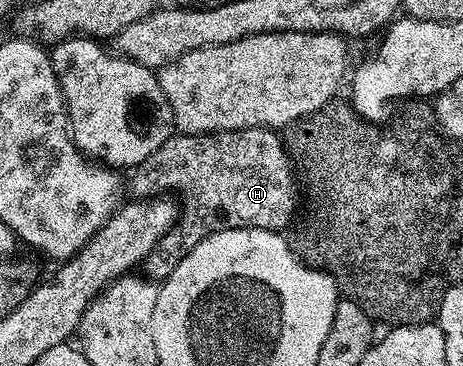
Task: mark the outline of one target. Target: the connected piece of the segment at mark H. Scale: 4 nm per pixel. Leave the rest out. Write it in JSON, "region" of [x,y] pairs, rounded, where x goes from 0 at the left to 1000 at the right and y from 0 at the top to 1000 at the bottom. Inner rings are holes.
{"region":[[[579,344],[467,355],[462,366],[376,363],[300,445],[285,475],[289,544],[335,541],[359,525],[400,538],[400,555],[393,549],[387,563],[382,607],[313,705],[309,749],[324,765],[365,760],[387,732],[387,710],[464,634],[531,623],[613,631],[613,617],[635,604],[646,563],[637,467],[616,415],[609,369]]]}

